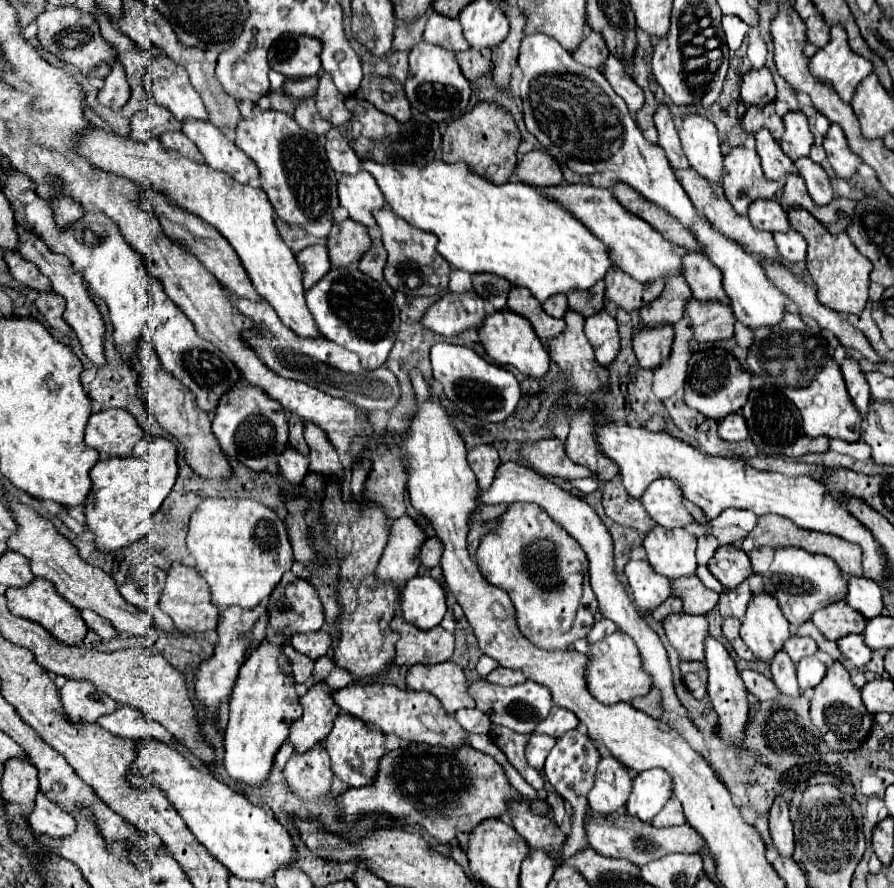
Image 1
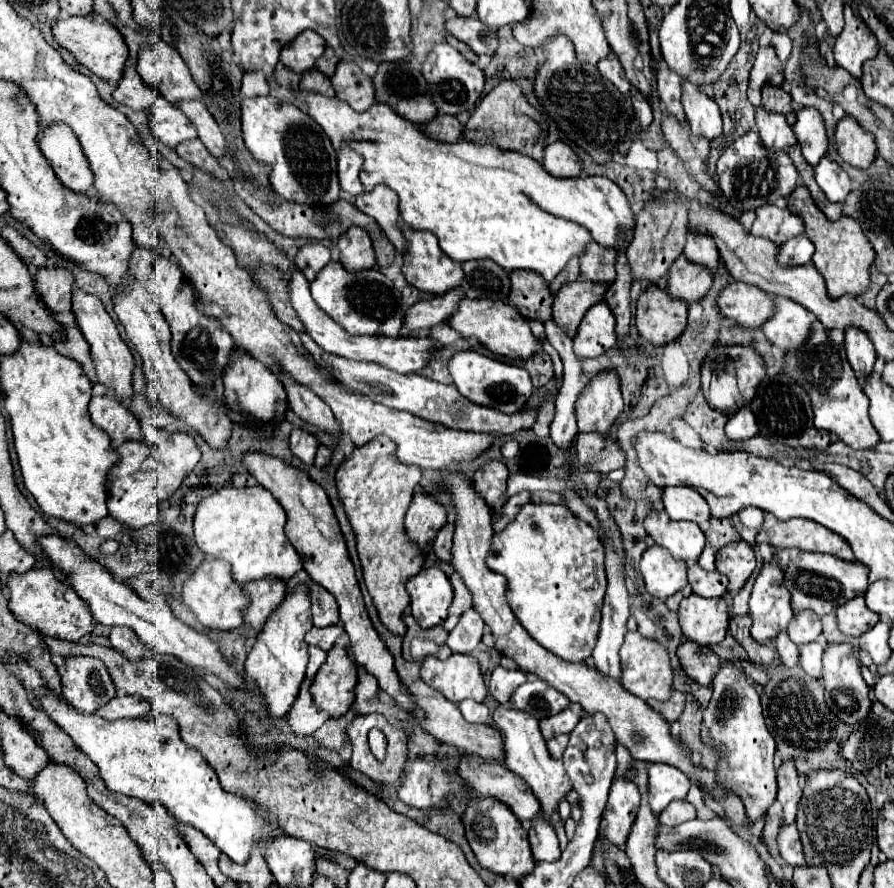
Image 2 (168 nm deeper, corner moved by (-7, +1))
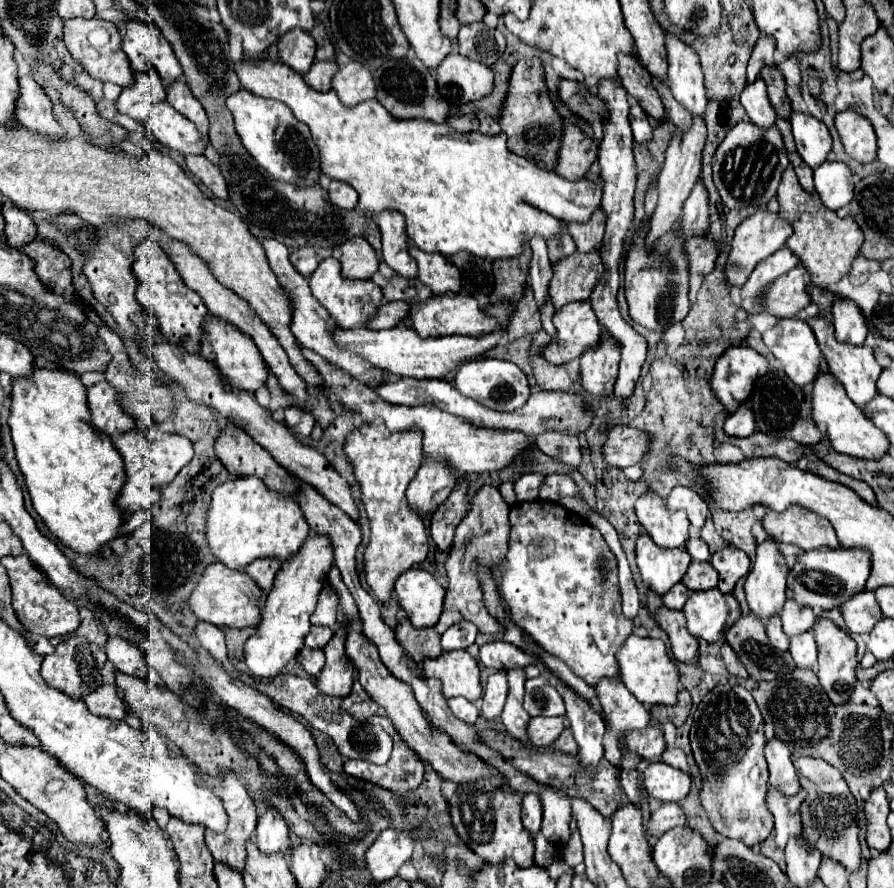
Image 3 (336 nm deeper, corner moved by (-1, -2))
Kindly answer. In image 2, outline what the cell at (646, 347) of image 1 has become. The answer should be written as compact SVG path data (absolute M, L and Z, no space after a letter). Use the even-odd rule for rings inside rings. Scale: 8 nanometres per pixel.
M654 287L640 295L634 325L640 337L662 347L684 333L686 315L688 307L682 301L670 301L660 287Z

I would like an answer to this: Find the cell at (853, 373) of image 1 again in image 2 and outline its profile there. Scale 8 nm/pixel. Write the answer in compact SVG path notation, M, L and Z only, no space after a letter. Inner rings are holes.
M846 329L846 353L848 353L848 363L852 365L854 373L858 377L868 377L874 369L874 361L876 361L876 353L874 347L870 345L870 341L866 341L866 337L862 337L862 333L858 333L858 329Z

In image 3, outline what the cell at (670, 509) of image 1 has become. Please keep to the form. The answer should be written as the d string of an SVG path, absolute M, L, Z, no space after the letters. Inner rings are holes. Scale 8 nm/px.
M676 486L668 496L668 508L670 510L686 510L688 520L696 530L700 530L710 514L710 506L704 496L694 492L686 486Z

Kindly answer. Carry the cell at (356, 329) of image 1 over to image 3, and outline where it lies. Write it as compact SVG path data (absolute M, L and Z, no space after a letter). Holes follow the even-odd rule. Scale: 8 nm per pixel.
M326 258L320 262L316 272L310 276L310 290L312 296L328 310L328 314L338 322L340 328L358 328L364 326L364 322L374 316L376 308L380 306L382 290L372 280L348 280L340 274L340 262L336 258Z

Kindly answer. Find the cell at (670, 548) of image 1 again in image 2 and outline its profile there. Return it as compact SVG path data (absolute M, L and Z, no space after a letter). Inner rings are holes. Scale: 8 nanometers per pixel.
M650 511L650 515L644 519L644 527L658 545L666 547L674 559L680 559L684 563L698 561L706 543L706 537L696 523L670 521L664 511Z

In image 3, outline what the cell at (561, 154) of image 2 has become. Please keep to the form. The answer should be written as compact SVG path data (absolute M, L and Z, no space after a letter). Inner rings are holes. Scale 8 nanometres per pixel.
M566 124L556 174L566 180L580 180L584 178L586 170L590 170L596 156L598 156L598 142L594 138L588 138L580 130L580 126Z

